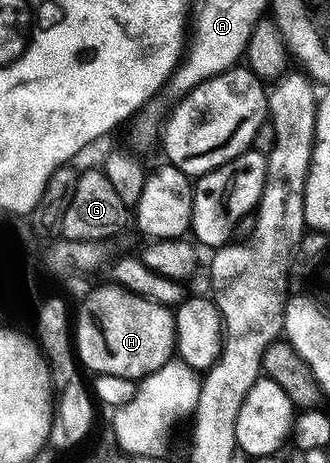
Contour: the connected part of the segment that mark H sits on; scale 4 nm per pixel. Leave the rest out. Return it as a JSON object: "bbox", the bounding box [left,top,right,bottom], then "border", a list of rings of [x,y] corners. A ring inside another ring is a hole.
{"bbox":[74,283,177,381],"border":[[[117,283],[92,290],[74,323],[75,352],[79,362],[95,374],[112,374],[139,381],[173,358],[177,348],[175,312]]]}

